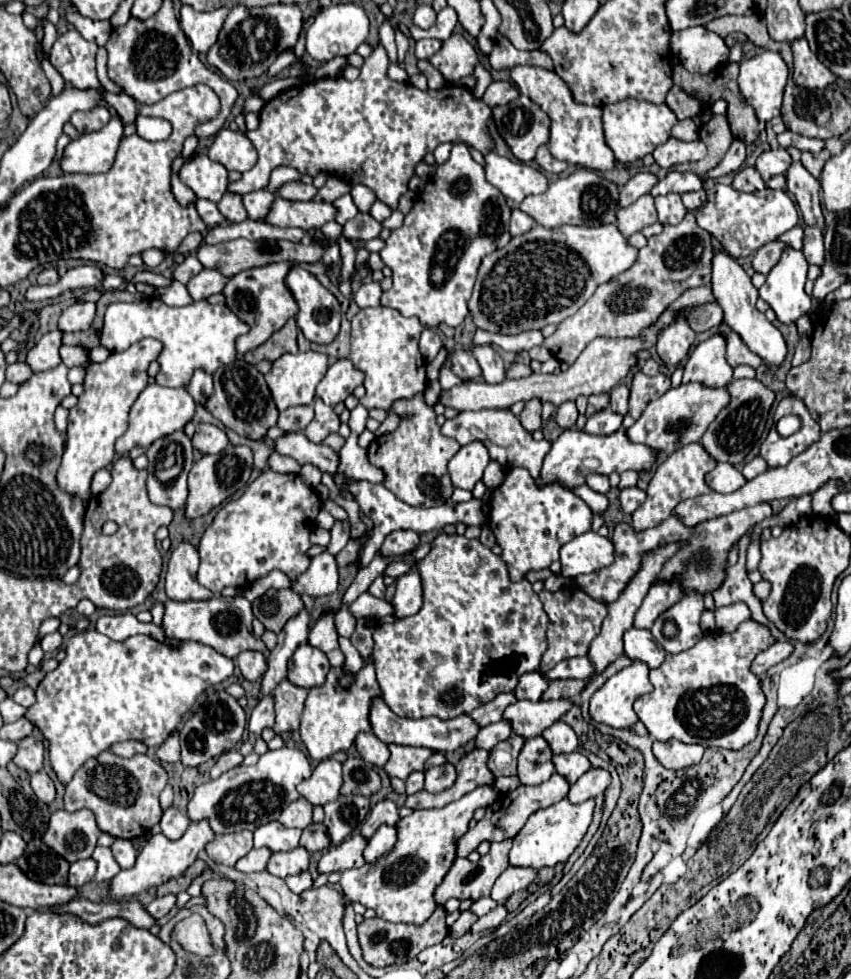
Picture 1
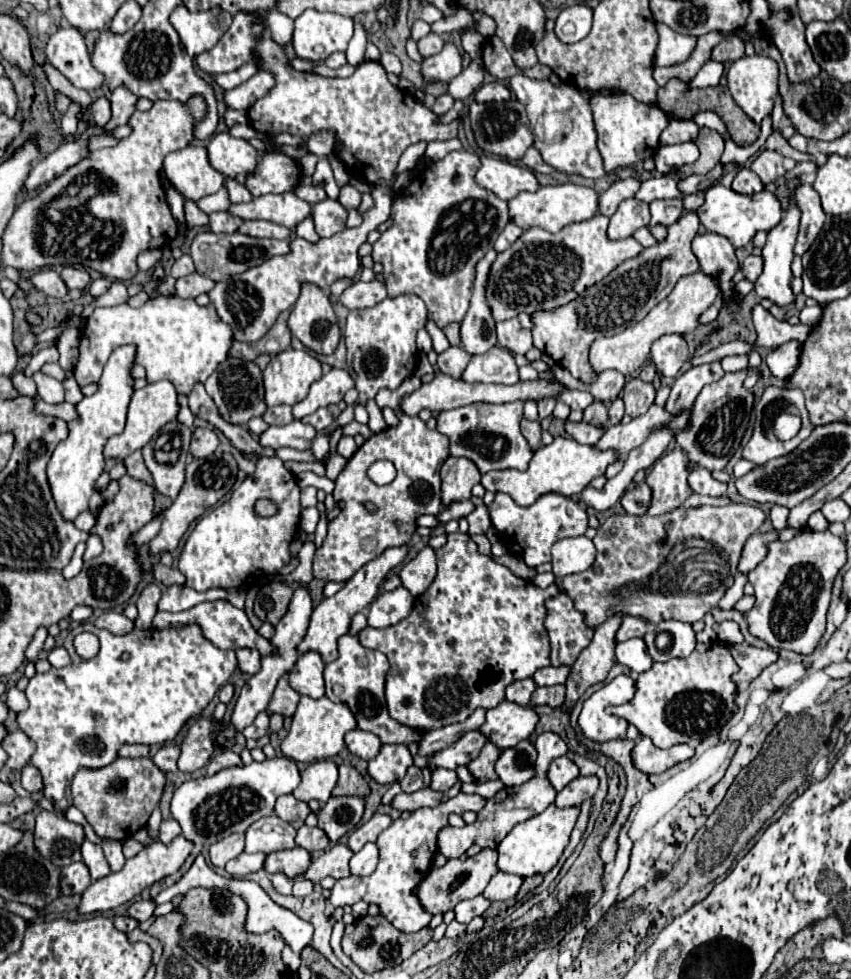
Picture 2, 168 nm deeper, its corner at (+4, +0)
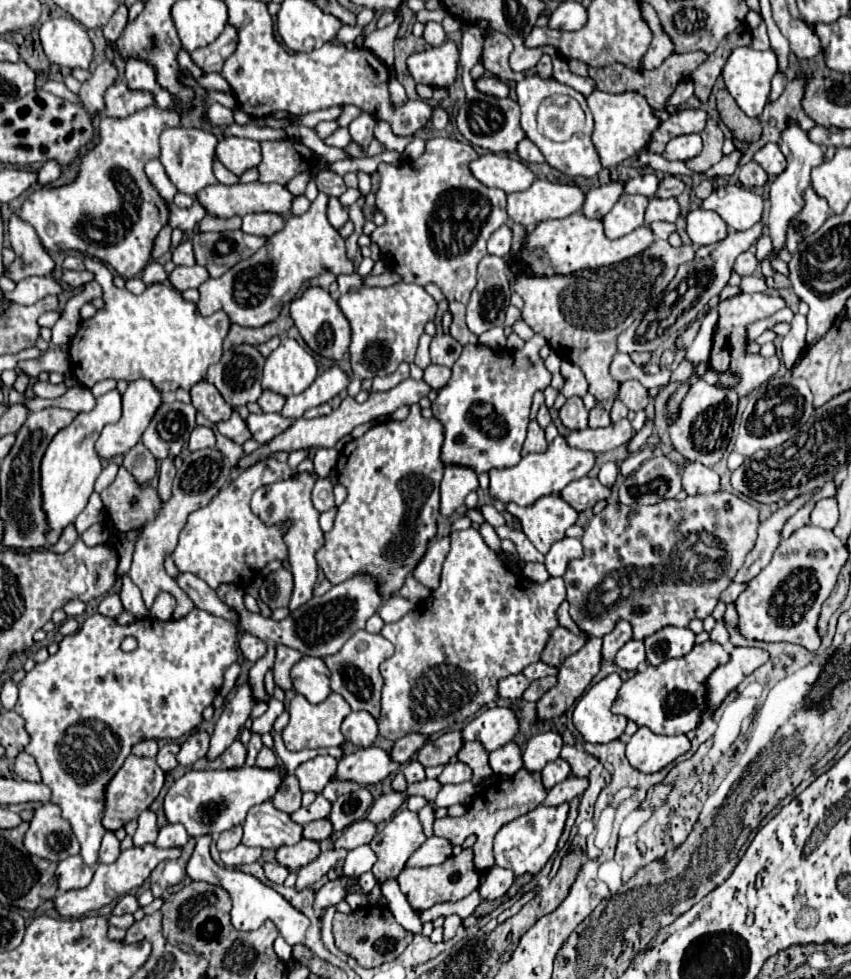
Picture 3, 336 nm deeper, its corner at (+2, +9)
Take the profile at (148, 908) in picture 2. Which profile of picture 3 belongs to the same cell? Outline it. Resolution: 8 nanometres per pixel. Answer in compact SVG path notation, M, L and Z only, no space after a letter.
M127 894L127 896L123 896L119 902L117 902L117 906L113 908L113 916L121 916L121 914L125 914L125 912L135 912L139 908L139 904L137 904L137 898L135 896L131 896L131 894Z

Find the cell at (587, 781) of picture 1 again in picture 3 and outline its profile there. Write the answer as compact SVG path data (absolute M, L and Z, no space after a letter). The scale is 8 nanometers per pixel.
M569 776L565 782L553 786L551 792L547 792L547 796L543 800L543 806L559 806L563 802L569 802L569 800L581 796L587 786L589 786L589 780L587 778Z

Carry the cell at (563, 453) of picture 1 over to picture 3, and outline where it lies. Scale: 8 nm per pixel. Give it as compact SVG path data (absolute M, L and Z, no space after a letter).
M557 436L549 444L547 452L543 452L543 454L527 454L513 468L489 470L489 478L491 478L489 494L491 494L491 498L499 500L501 504L513 502L513 504L519 504L519 506L529 506L535 500L539 500L541 496L559 494L571 480L579 480L579 478L587 476L587 472L593 468L593 464L595 464L595 454L593 452L571 448L571 446L567 446L565 438Z

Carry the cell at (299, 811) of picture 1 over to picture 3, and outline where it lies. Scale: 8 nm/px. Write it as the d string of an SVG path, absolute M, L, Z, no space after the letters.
M293 774L285 776L285 780L281 782L281 788L277 788L277 794L273 796L271 802L275 808L279 808L287 814L293 814L295 810L301 808L301 788Z

